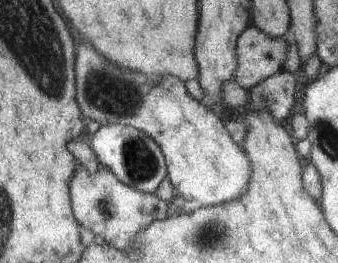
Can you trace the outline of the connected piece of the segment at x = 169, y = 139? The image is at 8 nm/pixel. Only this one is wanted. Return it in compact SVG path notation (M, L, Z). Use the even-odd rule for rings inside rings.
M81 40L75 52L75 76L79 76L79 100L83 116L102 125L127 125L150 136L161 149L175 193L197 200L201 207L221 204L246 193L251 163L233 142L223 121L208 106L190 95L185 82L165 75L154 83L146 74L123 70Z

